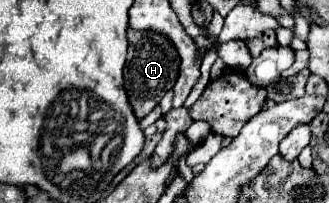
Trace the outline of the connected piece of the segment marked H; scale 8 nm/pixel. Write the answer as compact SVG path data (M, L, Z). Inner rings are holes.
M127 29L127 39L129 39L129 51L125 65L125 89L137 119L143 119L159 105L161 97L173 89L179 75L179 53L171 45L171 41L157 31Z

